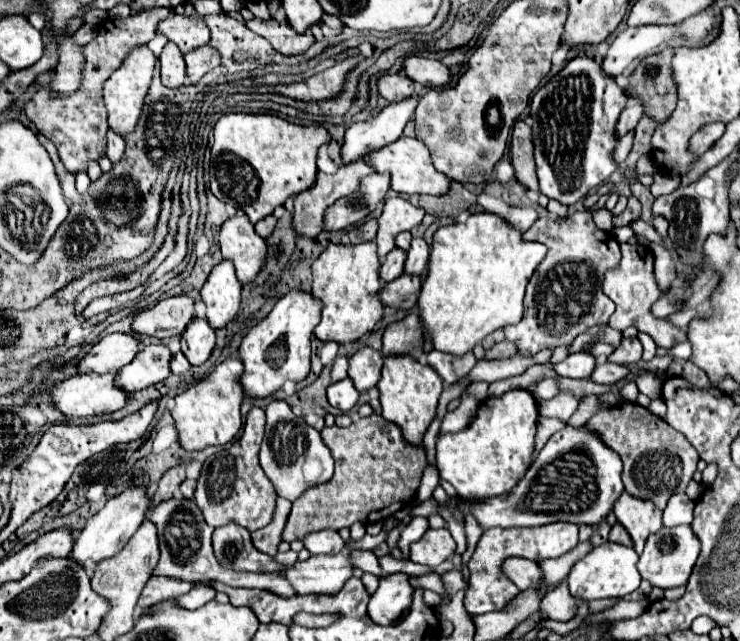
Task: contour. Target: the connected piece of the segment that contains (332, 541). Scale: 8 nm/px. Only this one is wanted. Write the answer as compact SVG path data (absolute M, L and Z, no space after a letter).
M322 529L318 533L310 533L304 539L304 547L312 553L312 555L332 555L332 553L340 553L344 549L344 541L338 535L338 531L334 529Z

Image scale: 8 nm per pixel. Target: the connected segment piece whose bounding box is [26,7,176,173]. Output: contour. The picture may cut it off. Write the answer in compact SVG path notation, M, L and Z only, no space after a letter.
M152 7L144 9L138 15L128 15L126 19L106 19L106 27L100 27L96 37L82 47L84 55L84 67L80 75L80 87L72 95L56 95L50 93L50 83L54 79L54 69L44 71L36 77L38 91L36 95L26 103L26 115L28 119L38 127L42 135L46 135L58 149L60 159L64 167L72 173L84 171L86 161L98 159L106 151L106 129L108 129L108 113L102 101L102 83L118 65L122 63L122 57L130 51L130 45L144 45L148 43L156 27L162 19L174 17L176 11L170 7Z

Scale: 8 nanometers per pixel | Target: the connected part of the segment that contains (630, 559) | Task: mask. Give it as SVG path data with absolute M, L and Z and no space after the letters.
M612 541L594 547L584 559L580 559L572 567L572 571L566 579L568 587L570 587L570 595L576 599L582 599L582 601L630 595L640 585L640 573L636 569L636 561L638 561L638 553L632 547L624 547L624 545L612 543Z

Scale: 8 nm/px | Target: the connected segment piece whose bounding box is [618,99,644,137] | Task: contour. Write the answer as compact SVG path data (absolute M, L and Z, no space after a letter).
M636 99L636 103L626 105L626 109L622 111L620 121L618 121L618 137L622 137L628 131L632 131L636 127L636 123L640 121L642 113L644 113L644 109L642 109L642 101L640 99Z

